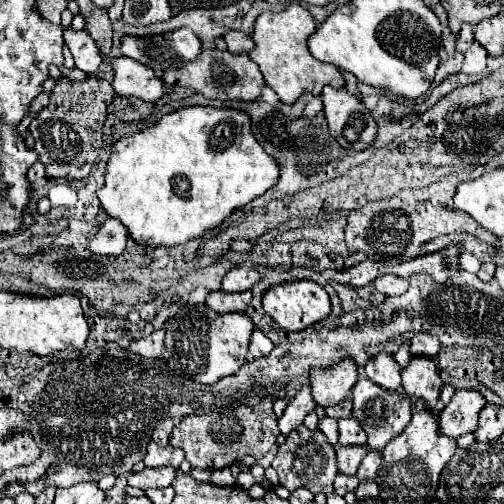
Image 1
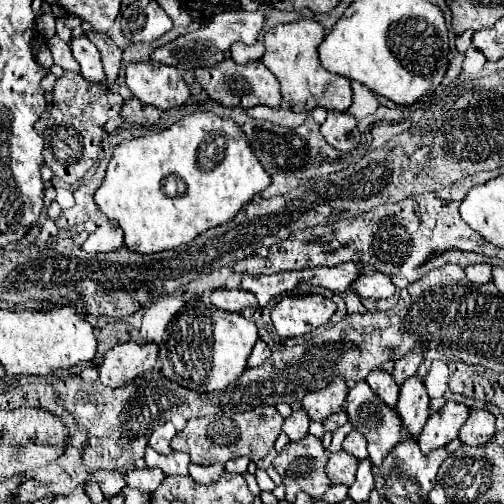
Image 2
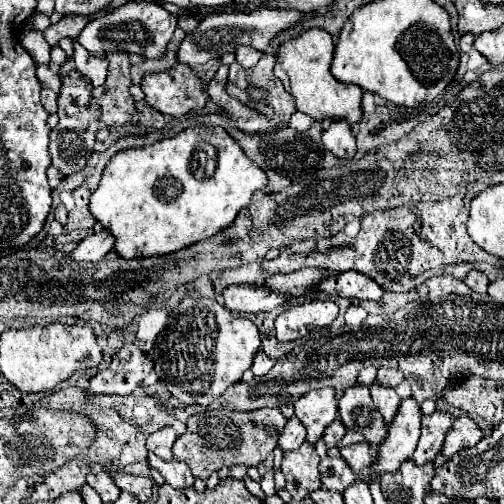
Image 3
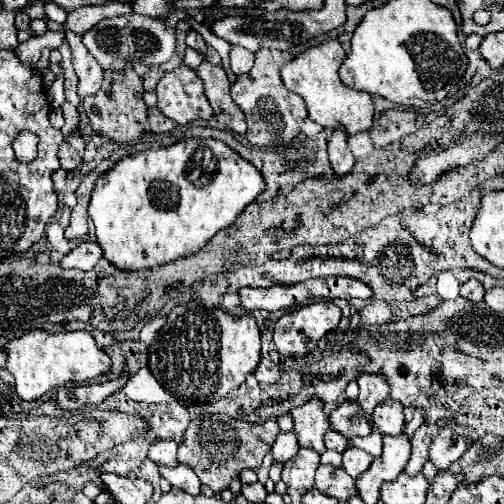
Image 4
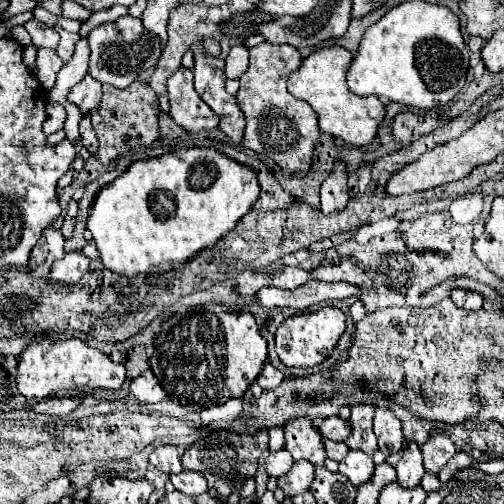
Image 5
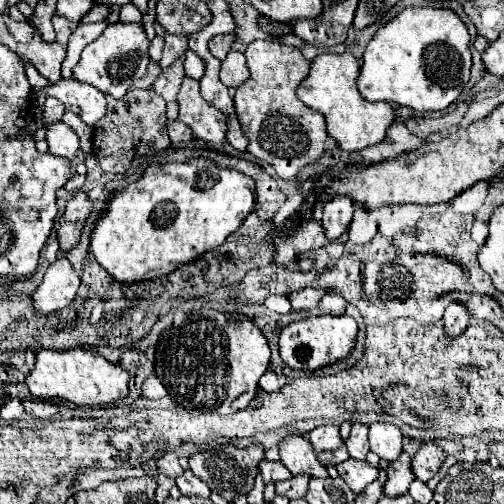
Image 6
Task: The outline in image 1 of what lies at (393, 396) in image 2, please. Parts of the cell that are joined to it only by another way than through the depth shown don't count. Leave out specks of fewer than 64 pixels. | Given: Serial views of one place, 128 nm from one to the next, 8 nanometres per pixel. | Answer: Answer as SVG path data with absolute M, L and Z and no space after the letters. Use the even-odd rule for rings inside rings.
M388 352L376 354L374 358L370 358L366 362L364 370L366 370L366 376L378 386L388 388L388 390L398 390L400 388L400 372L402 372L402 368L394 360L392 354L388 354Z

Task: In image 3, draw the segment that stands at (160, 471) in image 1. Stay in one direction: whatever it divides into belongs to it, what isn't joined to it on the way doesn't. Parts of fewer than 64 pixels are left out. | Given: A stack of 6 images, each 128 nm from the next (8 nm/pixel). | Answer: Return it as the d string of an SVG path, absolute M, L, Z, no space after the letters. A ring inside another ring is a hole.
M114 472L112 478L114 478L114 482L116 482L122 490L134 494L140 502L146 502L146 500L152 496L152 486L154 486L154 482L152 482L152 478L148 478L148 476L134 476L134 474Z

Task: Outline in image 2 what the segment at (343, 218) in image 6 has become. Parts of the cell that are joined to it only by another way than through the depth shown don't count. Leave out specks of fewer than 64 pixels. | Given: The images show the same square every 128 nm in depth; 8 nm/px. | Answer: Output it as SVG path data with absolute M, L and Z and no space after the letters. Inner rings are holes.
M328 110L328 118L320 126L320 132L328 144L332 144L336 150L342 150L342 152L348 152L360 144L358 122L348 110L344 112Z

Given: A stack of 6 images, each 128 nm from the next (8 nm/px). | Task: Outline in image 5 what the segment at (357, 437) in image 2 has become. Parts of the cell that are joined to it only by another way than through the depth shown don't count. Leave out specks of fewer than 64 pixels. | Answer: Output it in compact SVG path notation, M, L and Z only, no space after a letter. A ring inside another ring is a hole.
M350 450L344 460L340 460L340 474L344 474L354 486L360 486L368 482L374 474L374 462L372 456L368 456L362 450Z

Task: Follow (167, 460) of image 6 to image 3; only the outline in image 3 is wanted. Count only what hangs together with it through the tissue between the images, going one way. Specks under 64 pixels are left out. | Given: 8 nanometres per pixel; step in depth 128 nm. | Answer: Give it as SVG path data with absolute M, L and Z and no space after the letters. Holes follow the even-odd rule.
M166 426L166 428L162 428L162 430L152 432L152 434L148 436L148 440L146 440L146 446L148 446L148 450L154 452L156 456L160 456L160 458L164 458L164 460L170 460L170 458L172 458L172 444L174 444L176 438L178 438L176 430L174 430L172 426Z

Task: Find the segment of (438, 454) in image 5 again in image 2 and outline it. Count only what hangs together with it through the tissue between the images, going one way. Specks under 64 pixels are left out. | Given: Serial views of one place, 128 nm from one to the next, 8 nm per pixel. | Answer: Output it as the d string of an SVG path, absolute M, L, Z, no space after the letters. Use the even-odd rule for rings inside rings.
M472 410L470 418L460 430L460 440L466 446L484 446L488 440L492 440L496 432L496 416L490 414L488 410Z

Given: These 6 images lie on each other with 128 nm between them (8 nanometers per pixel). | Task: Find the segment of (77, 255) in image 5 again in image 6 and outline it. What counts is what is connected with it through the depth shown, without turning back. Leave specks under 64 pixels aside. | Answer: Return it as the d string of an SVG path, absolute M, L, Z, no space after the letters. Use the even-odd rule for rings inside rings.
M60 256L54 264L48 266L42 284L34 290L32 294L34 308L42 314L62 310L74 300L78 286L80 286L78 272L72 268L68 258Z

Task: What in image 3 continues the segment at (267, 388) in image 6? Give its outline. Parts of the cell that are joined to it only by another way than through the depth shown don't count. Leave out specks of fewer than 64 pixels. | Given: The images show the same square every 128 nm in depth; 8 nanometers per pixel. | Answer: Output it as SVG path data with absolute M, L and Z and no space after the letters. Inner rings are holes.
M262 350L254 356L254 362L252 362L252 372L254 372L254 376L264 376L266 372L270 372L270 368L274 366L274 360L272 358L268 358Z

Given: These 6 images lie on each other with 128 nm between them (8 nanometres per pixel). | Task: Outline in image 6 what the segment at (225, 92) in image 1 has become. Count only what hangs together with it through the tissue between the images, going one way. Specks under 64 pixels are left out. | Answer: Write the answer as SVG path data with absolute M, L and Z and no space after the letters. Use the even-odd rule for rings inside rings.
M256 40L246 48L250 78L234 96L236 116L248 138L248 152L274 166L282 180L296 180L300 170L316 162L324 152L326 122L324 116L296 98L296 88L308 76L310 62L294 46L282 46L272 40Z

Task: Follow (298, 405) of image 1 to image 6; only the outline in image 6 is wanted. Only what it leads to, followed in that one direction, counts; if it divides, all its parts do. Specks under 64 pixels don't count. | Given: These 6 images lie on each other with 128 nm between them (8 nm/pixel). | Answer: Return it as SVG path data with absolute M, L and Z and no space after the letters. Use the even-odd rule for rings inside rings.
M262 460L260 462L260 474L264 478L264 482L280 482L280 480L288 480L292 474L288 472L288 468L284 468L282 462L268 462L268 460Z

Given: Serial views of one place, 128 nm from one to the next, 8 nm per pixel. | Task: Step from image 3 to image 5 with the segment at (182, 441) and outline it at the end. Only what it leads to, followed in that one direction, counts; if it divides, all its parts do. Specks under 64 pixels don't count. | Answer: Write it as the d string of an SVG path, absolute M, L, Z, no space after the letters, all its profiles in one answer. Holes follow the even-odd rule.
M210 430L206 432L200 440L196 440L192 446L188 446L182 454L182 466L188 468L188 470L194 470L194 472L200 472L206 480L208 480L208 486L214 488L218 494L222 494L224 498L228 498L232 492L240 492L242 490L242 484L246 482L248 476L254 476L256 470L258 470L258 460L260 456L268 450L268 430L258 430L256 434L236 434L232 430Z

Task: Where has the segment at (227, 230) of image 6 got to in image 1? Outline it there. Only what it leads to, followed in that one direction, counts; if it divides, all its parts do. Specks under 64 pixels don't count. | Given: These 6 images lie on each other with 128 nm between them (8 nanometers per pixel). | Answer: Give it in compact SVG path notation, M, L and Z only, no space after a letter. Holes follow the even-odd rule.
M184 106L184 108L178 108L170 114L164 114L158 124L154 124L146 130L134 132L130 136L122 136L114 144L112 156L108 160L108 166L106 166L106 184L104 184L102 190L98 190L98 198L100 198L102 208L108 212L108 216L118 218L128 228L128 234L138 244L144 244L144 246L176 246L176 244L184 244L184 242L200 236L202 232L206 232L210 228L216 228L220 222L224 222L230 216L232 210L242 208L244 204L262 196L276 182L278 182L278 164L276 164L276 160L272 160L272 156L268 156L264 152L264 148L260 148L260 144L256 144L256 138L252 136L252 120L248 120L248 116L244 116L244 112L234 110L234 108L214 108L214 106Z

